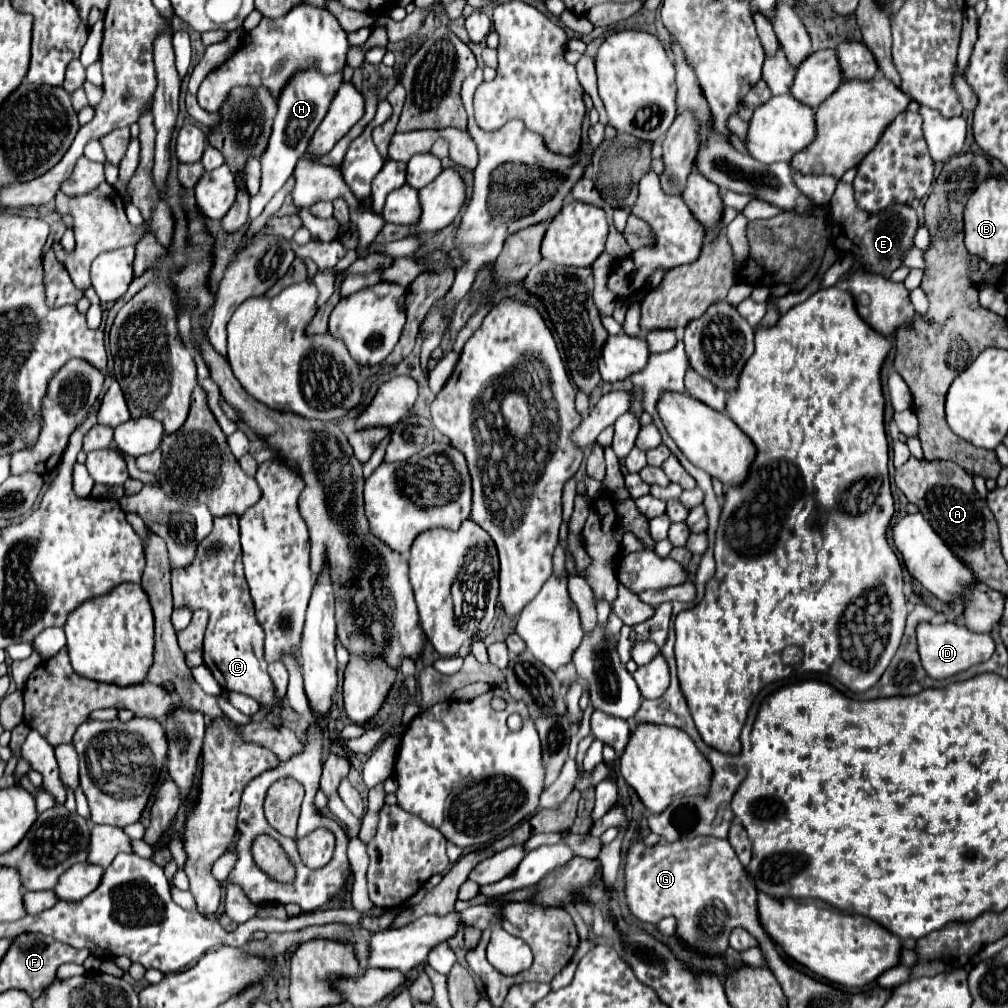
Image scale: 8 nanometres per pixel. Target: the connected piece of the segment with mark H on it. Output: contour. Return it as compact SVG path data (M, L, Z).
M302 70L298 78L290 78L286 84L286 90L282 90L278 98L278 114L274 120L272 136L268 142L268 150L262 154L262 184L260 192L252 196L250 200L250 218L258 218L264 210L264 206L270 202L270 198L286 184L290 174L294 172L296 162L306 150L308 140L312 138L314 130L326 116L326 110L338 92L338 86L344 82L344 72L342 74L318 74L318 70Z

